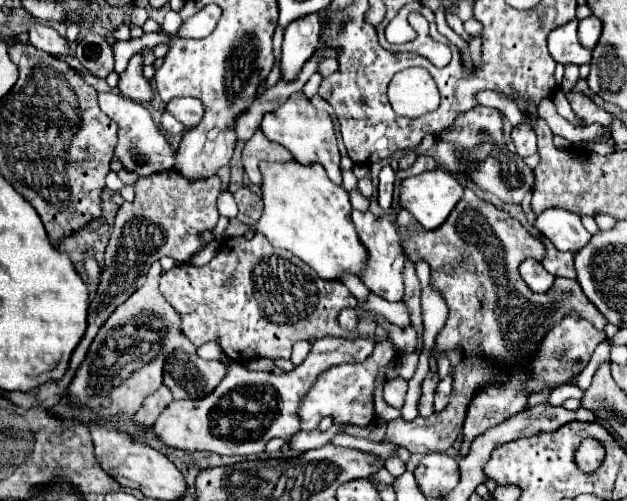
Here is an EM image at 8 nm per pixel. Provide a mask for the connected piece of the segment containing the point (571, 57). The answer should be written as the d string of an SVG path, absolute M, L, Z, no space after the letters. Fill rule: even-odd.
M576 17L550 31L548 49L550 49L550 55L554 57L554 61L558 61L562 65L590 63L590 57L592 57L592 53L588 49L584 49L578 41L578 19Z

